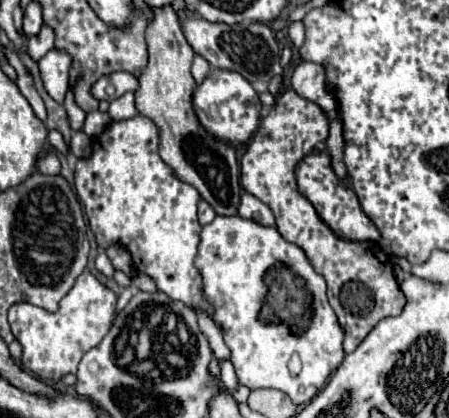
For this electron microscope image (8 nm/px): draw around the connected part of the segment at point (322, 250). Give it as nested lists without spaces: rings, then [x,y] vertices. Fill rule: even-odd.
[[[286,89],[276,99],[276,105],[262,119],[258,131],[248,141],[240,159],[240,183],[242,187],[266,203],[274,217],[280,235],[306,251],[312,267],[328,283],[328,301],[336,311],[340,325],[346,333],[344,351],[352,353],[364,337],[376,327],[376,323],[390,315],[400,315],[406,299],[396,283],[394,265],[382,247],[374,241],[344,241],[340,239],[316,213],[312,203],[298,191],[294,169],[318,141],[328,137],[328,121],[322,109],[302,99],[296,91]]]

